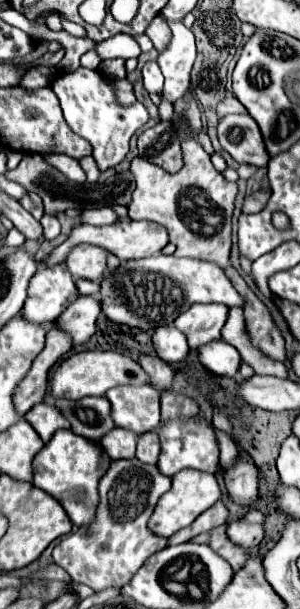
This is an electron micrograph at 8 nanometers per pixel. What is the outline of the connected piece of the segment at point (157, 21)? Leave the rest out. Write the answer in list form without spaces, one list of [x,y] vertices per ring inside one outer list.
[[[156,16],[156,18],[152,20],[152,24],[148,26],[146,34],[148,34],[148,38],[152,40],[152,44],[154,44],[154,48],[156,48],[158,52],[166,50],[166,46],[170,44],[170,38],[172,38],[170,26],[168,26],[160,16]]]

